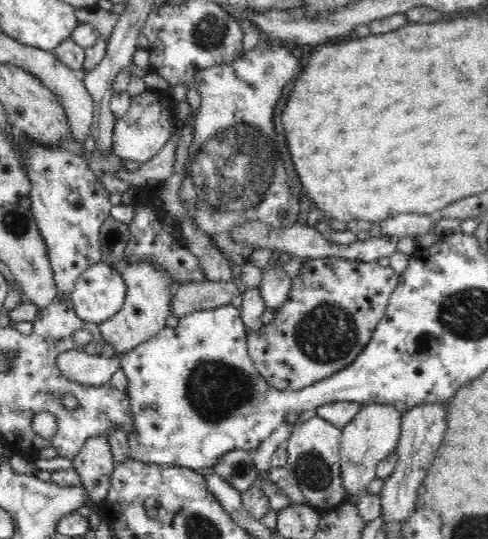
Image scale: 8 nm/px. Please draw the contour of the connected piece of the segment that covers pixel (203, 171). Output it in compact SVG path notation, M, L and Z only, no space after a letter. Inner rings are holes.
M260 39L252 50L245 52L237 61L201 70L199 74L195 74L195 78L193 78L193 82L191 82L195 89L201 94L201 105L198 109L198 113L195 115L194 138L188 150L188 157L186 159L184 177L179 189L179 195L181 201L184 203L185 211L189 211L189 215L191 215L193 221L197 223L197 227L201 227L201 229L209 235L213 244L219 248L221 254L227 258L230 265L242 267L244 264L249 262L249 256L251 256L253 250L257 249L256 246L237 244L232 241L230 230L235 225L245 221L261 221L265 223L265 225L278 229L297 223L299 202L297 202L297 200L293 198L293 194L291 194L291 190L293 190L293 166L289 166L289 154L281 154L281 150L285 150L285 146L281 146L281 138L277 138L277 134L275 134L273 110L275 110L277 101L281 98L283 89L286 88L287 84L289 84L293 78L296 78L298 74L299 62L297 62L292 46L289 46L287 43L271 43L271 41L267 41L267 39ZM283 210L287 212L288 215L286 218L281 219L279 214L281 214Z

